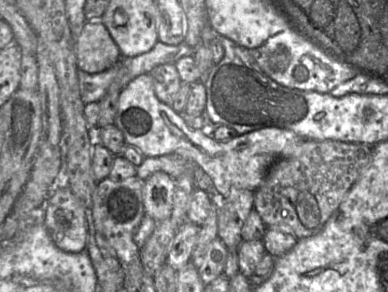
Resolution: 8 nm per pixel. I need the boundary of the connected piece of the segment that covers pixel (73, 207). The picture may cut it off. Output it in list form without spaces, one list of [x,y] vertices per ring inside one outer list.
[[[60,186],[48,200],[43,223],[55,245],[67,253],[80,253],[87,247],[85,211],[68,186]]]

